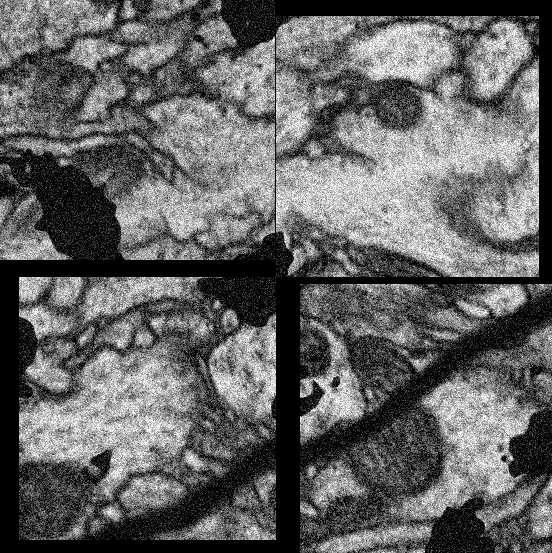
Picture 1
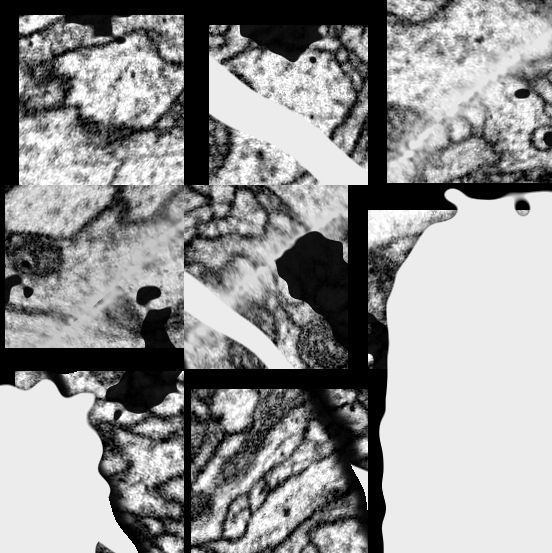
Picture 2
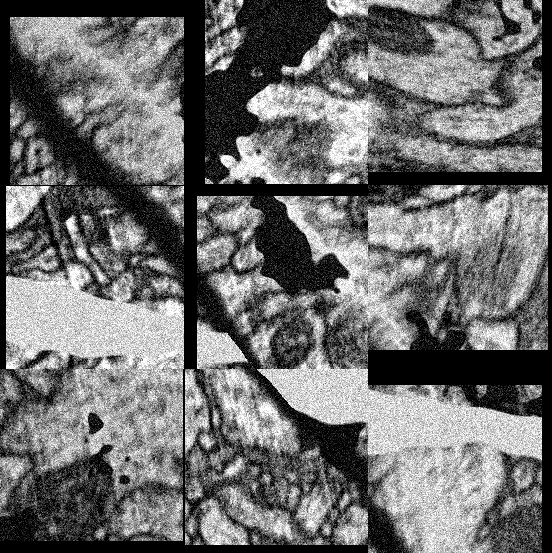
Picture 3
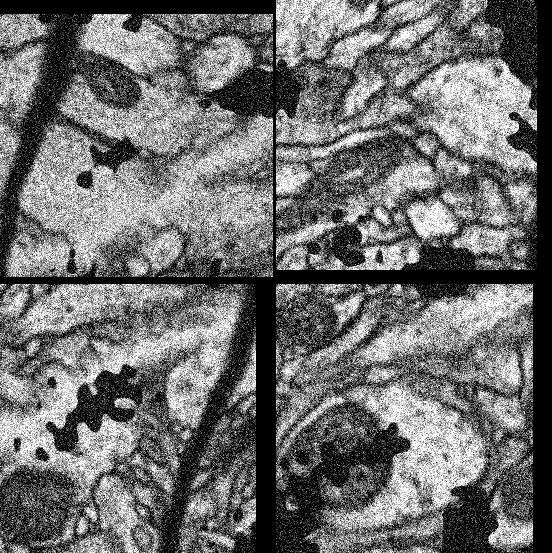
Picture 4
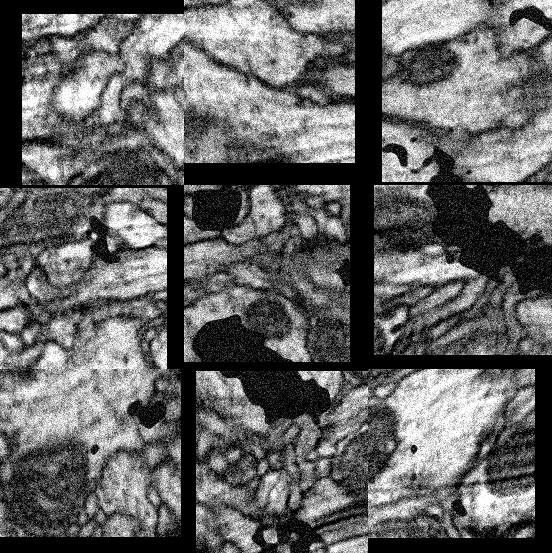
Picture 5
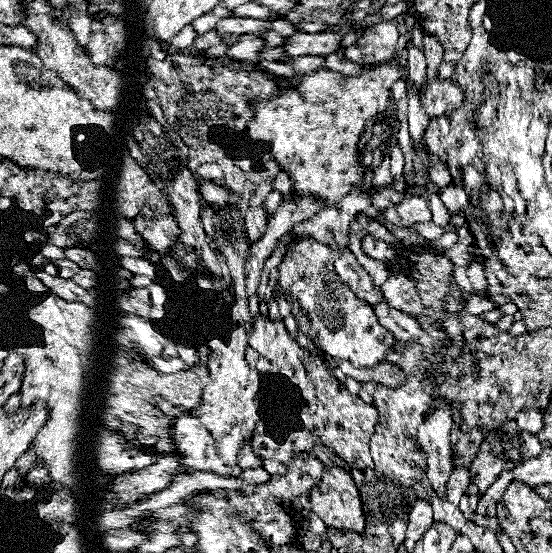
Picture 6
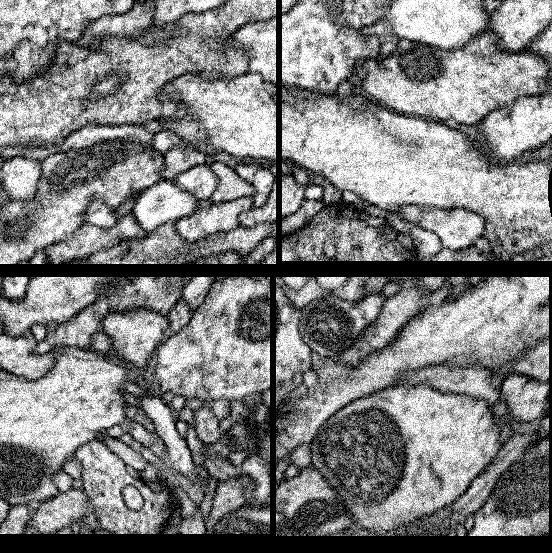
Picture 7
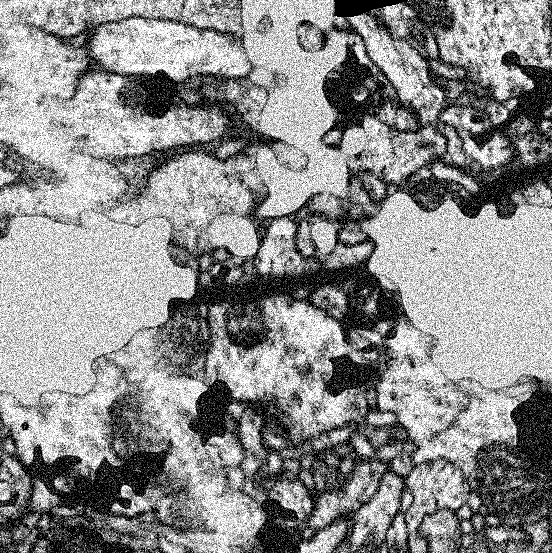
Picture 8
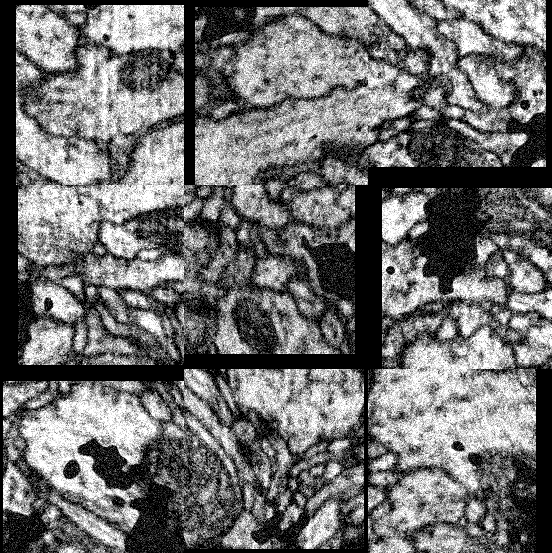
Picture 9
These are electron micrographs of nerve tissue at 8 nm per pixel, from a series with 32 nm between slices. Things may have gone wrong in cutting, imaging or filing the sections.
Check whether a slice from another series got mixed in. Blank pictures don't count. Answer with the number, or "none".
6

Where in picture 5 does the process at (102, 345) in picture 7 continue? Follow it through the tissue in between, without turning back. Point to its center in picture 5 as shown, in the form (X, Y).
(87, 326)

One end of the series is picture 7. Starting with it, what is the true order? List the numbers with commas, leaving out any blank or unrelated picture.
7, 2, 4, 1, 9, 5, 8, 3

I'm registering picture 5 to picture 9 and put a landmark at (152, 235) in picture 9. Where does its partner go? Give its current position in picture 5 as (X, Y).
(424, 230)

